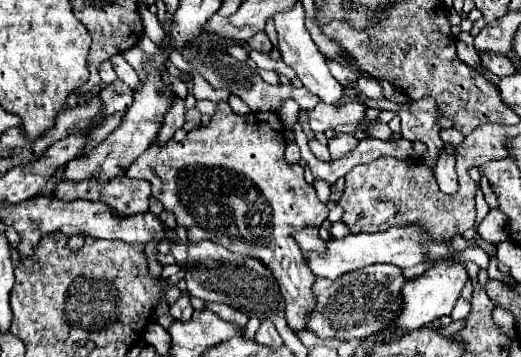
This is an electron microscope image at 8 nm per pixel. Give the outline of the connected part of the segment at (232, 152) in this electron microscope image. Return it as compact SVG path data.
M227 102L217 104L217 112L211 118L207 128L197 128L187 134L183 142L175 142L173 138L159 146L155 140L131 166L125 168L125 176L143 178L151 182L151 194L163 202L165 210L175 214L177 226L187 228L189 242L211 240L231 250L233 254L257 258L263 266L273 274L279 284L281 296L285 300L285 320L289 328L303 330L305 316L313 306L313 274L303 266L303 256L295 240L291 238L291 230L301 230L303 226L319 226L329 210L323 202L319 202L311 184L305 182L303 166L289 166L283 160L285 152L285 136L283 124L275 112L255 112L247 116L233 114Z

